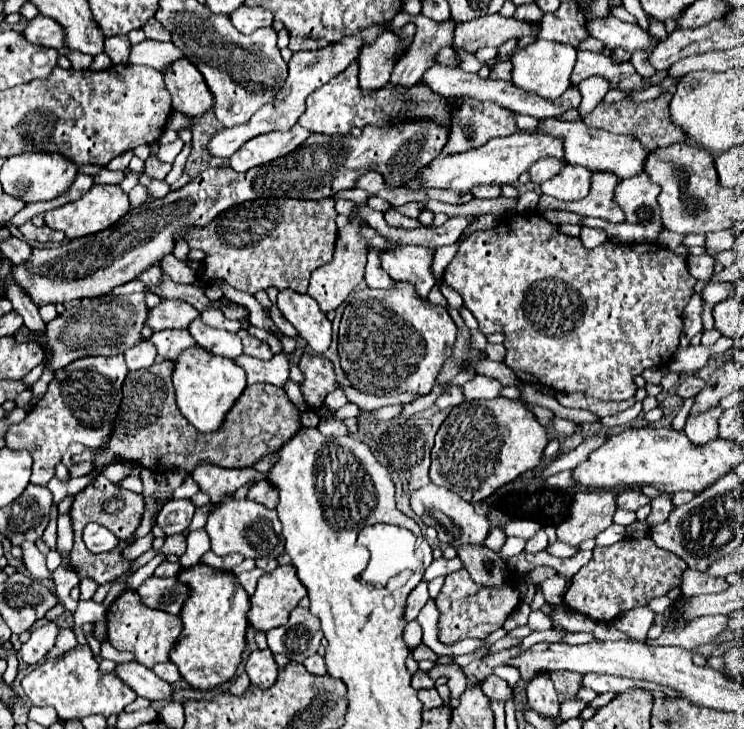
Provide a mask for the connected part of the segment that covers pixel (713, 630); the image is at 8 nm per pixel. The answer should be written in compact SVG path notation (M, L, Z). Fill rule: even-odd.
M700 617L680 629L664 629L664 633L654 641L660 647L684 647L694 649L710 643L718 633L722 633L728 625L728 617Z

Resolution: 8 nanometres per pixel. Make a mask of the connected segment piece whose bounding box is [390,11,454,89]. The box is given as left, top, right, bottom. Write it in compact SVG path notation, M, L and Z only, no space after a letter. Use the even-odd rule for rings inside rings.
M401 11L390 21L390 30L396 29L397 24L409 22L416 25L414 41L408 53L404 53L400 61L394 65L390 75L392 85L400 85L406 89L416 85L424 69L434 65L434 53L438 53L440 47L452 43L452 29L454 29L454 21L434 23L424 15L413 16Z

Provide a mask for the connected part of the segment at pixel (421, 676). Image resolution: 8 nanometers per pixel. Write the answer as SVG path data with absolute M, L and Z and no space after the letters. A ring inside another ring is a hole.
M418 671L418 673L412 677L412 687L414 687L416 691L420 691L420 689L430 689L430 687L434 687L434 681L432 681L424 671Z

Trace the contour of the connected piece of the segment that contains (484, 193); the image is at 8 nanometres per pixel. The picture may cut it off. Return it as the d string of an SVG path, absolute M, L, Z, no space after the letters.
M476 185L470 189L474 199L494 199L500 197L500 187L496 185Z

